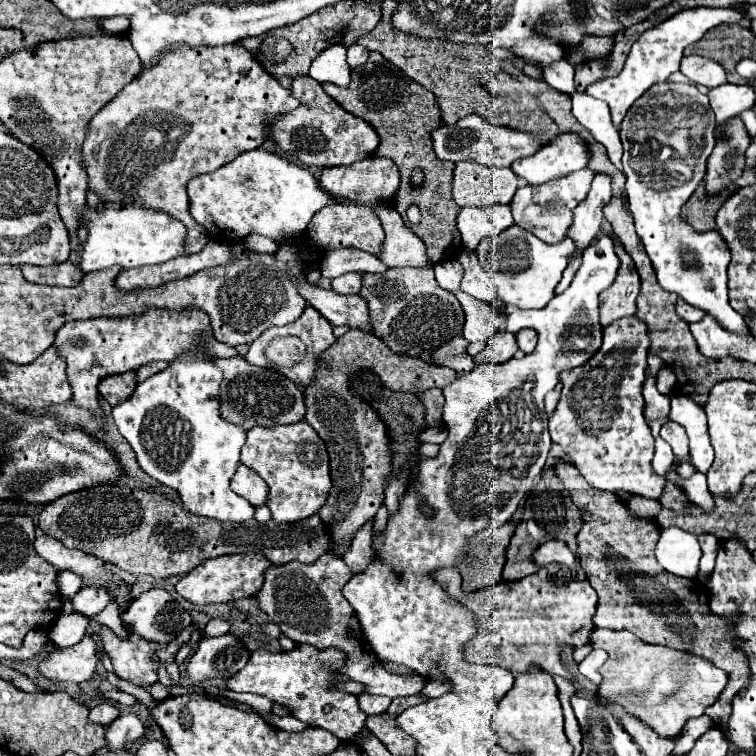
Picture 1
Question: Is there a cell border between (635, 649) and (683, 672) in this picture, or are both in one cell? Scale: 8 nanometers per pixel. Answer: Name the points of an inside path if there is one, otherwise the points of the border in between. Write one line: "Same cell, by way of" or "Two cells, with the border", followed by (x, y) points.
Same cell, by way of (659, 663)

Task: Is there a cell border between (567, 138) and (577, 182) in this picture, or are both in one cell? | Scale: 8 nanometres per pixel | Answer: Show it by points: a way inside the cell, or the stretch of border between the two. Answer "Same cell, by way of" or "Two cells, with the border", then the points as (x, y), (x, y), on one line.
Two cells, with the border (523, 183), (529, 185), (546, 184), (550, 180), (554, 180), (557, 177), (565, 176), (567, 173), (577, 172), (581, 169), (588, 168)

